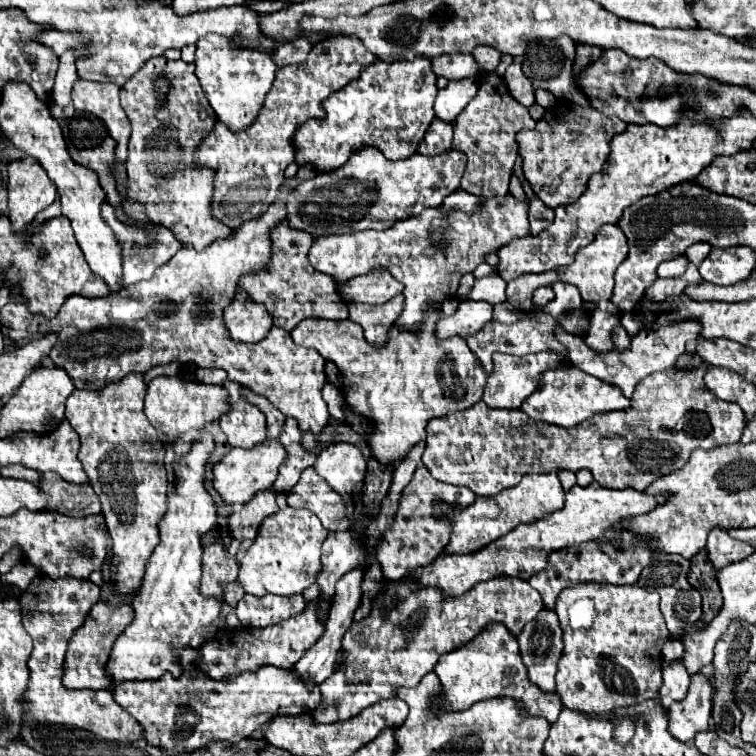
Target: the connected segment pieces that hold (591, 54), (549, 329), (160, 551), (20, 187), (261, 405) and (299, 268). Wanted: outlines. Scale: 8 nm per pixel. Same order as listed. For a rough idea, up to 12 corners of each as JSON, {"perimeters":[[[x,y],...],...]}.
{"perimeters":[[[576,45],[574,75],[600,57],[602,49],[594,45]],[[532,313],[496,329],[488,321],[466,339],[486,375],[494,353],[554,351],[570,367],[556,339],[556,319]],[[208,433],[166,451],[168,511],[106,663],[122,681],[182,675],[178,649],[228,629],[200,593],[216,523]],[[34,157],[8,165],[10,223],[22,233],[56,199]],[[242,389],[246,399],[266,415],[268,441],[280,437],[286,417],[250,389]],[[270,229],[268,267],[238,285],[274,325],[326,319],[332,277],[308,263],[312,237]]]}

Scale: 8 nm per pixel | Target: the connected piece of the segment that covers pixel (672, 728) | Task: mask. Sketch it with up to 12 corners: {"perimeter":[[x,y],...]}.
{"perimeter":[[698,673],[686,701],[668,709],[668,731],[692,741],[708,729],[712,689]]}

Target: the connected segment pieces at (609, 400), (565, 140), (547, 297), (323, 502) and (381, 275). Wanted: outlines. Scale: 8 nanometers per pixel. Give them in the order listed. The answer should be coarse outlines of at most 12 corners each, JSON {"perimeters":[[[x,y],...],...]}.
{"perimeters":[[[578,367],[542,371],[520,405],[536,421],[574,427],[626,409],[620,389]],[[554,103],[522,129],[524,179],[574,203],[626,123]],[[538,287],[534,291],[534,305],[544,307],[554,299],[552,287]],[[302,473],[286,501],[318,515],[328,531],[348,531],[342,497],[316,473]],[[384,267],[344,285],[350,299],[382,305],[402,291]]]}

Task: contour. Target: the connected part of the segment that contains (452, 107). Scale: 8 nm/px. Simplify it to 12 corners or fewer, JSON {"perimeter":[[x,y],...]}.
{"perimeter":[[476,77],[438,91],[436,117],[452,123],[478,91]]}

